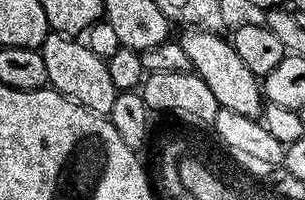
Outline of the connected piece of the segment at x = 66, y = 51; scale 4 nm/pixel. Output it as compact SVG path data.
M52 31L47 35L47 39L43 39L40 51L43 55L43 64L47 66L47 79L52 88L91 111L102 115L109 114L119 90L111 79L108 60L97 55L84 40Z

